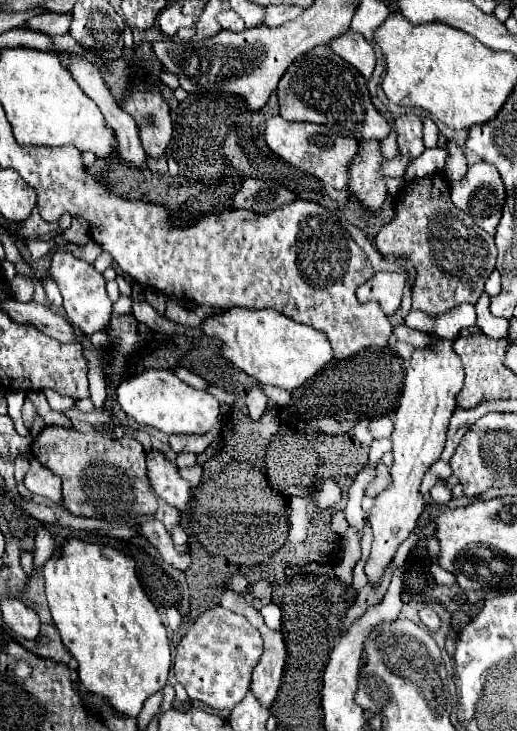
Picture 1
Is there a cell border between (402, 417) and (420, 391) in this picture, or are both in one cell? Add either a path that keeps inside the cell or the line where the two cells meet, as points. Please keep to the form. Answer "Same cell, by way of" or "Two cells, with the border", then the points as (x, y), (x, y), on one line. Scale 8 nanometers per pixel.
Same cell, by way of (416, 404)

